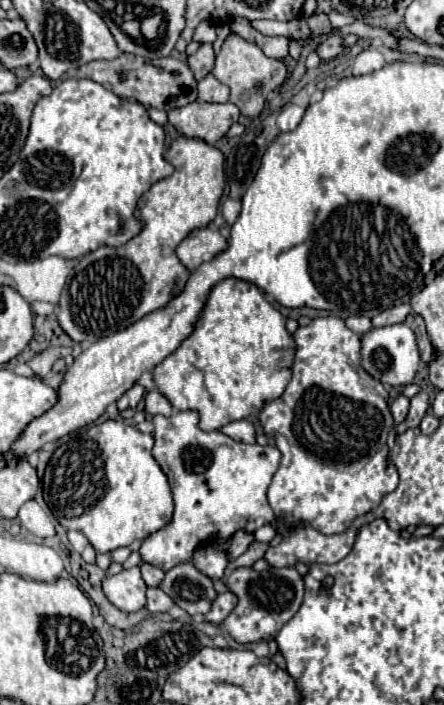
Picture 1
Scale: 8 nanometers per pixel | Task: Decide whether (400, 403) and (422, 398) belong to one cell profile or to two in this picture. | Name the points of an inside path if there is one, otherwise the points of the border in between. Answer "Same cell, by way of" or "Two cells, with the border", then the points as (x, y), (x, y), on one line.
Two cells, with the border (396, 424), (400, 424), (408, 416), (410, 398)

